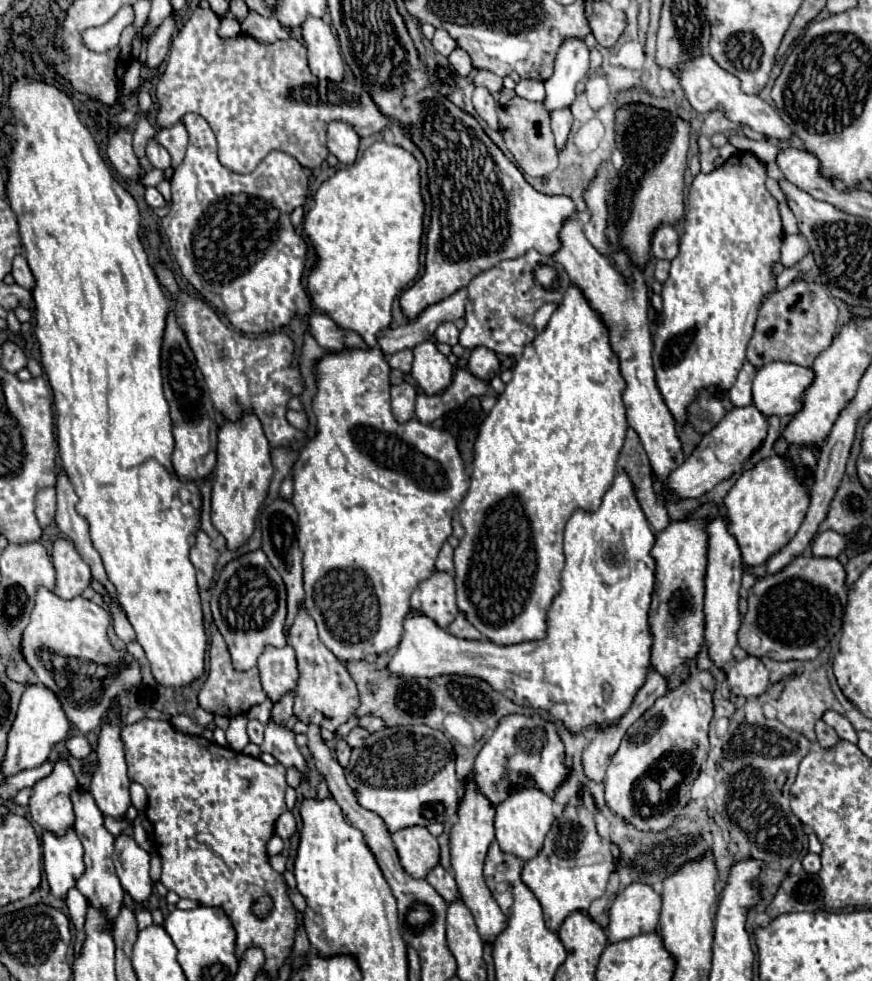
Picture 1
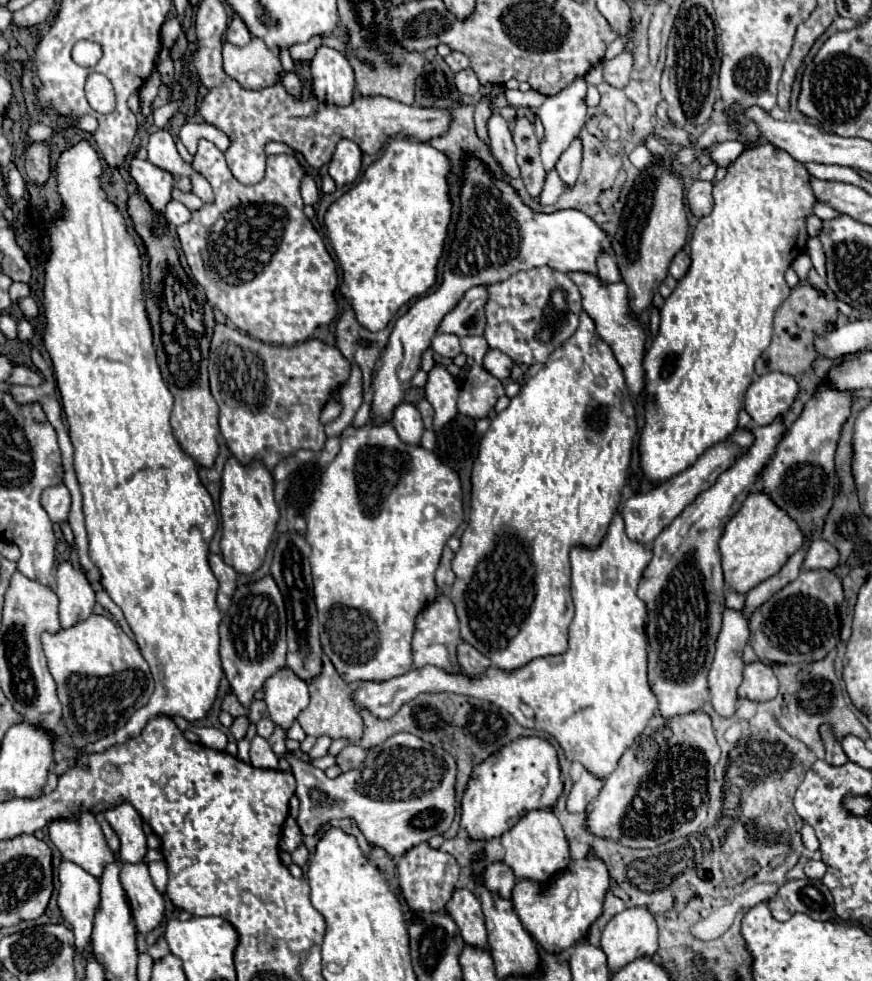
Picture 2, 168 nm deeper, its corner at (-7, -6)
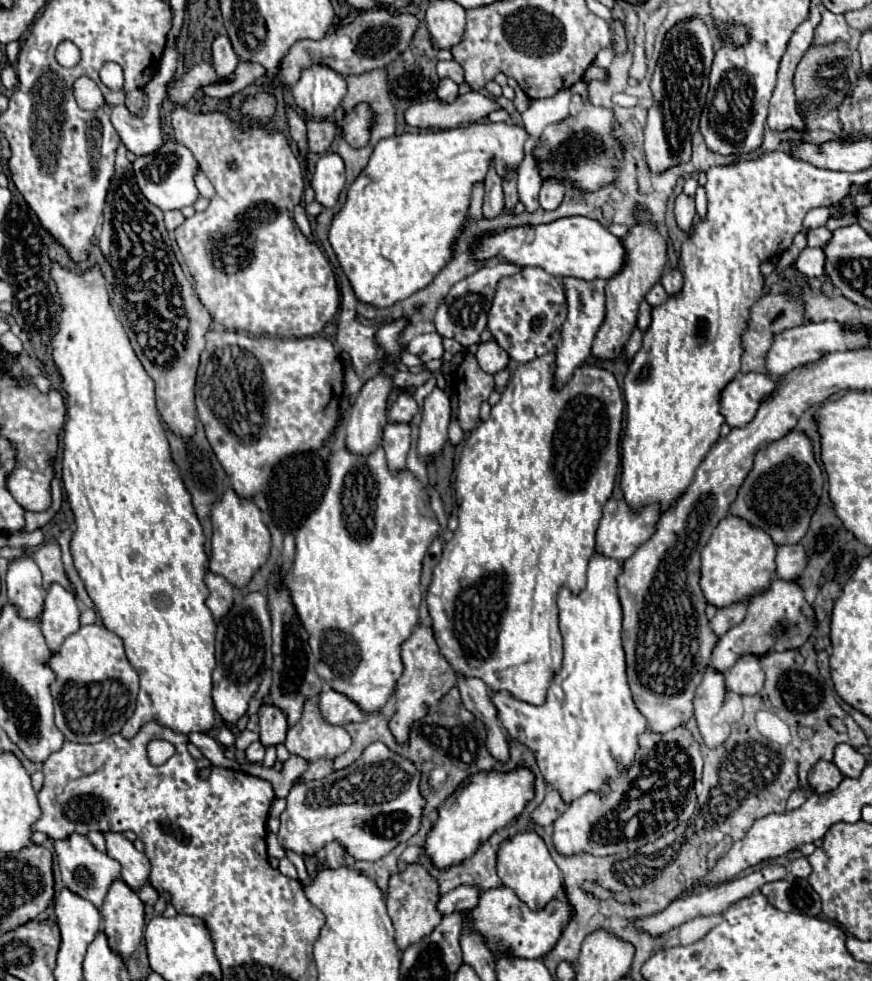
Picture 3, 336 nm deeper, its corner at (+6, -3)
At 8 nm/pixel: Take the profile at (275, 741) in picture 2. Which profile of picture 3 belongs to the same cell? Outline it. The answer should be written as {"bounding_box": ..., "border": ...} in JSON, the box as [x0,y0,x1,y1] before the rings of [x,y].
{"bounding_box":[245,742,265,764],"border":[[[253,742],[247,750],[245,750],[245,756],[247,756],[247,762],[251,764],[261,764],[263,756],[265,756],[265,748],[261,742]]]}

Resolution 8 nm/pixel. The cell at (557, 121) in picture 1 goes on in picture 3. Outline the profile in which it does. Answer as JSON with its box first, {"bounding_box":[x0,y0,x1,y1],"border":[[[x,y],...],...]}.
{"bounding_box":[539,180,563,210],"border":[[[545,180],[539,192],[539,204],[543,210],[555,210],[563,202],[563,184],[559,180]]]}

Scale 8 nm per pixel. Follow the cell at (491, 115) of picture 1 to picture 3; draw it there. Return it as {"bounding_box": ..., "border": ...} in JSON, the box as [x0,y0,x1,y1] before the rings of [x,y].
{"bounding_box":[483,168,503,218],"border":[[[491,168],[485,178],[485,198],[483,198],[483,218],[495,218],[503,212],[503,190],[501,178]]]}

